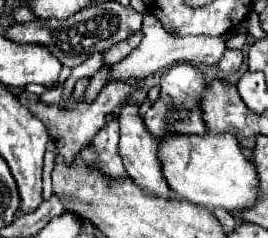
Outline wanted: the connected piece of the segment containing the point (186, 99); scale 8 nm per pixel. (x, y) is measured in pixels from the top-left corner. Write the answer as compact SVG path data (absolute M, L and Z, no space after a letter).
M175 64L161 76L161 94L153 102L153 106L143 116L147 130L161 138L167 132L179 132L179 134L205 134L207 128L201 120L201 108L199 98L205 90L205 80L201 72L191 64Z

